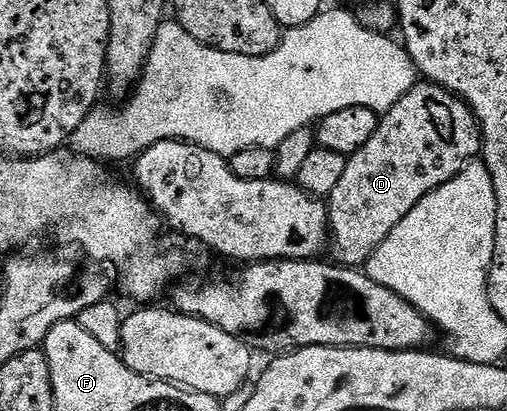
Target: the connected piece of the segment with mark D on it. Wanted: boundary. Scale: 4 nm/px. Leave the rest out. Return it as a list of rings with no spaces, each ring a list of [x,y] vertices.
[[[417,82],[417,84],[402,97],[397,104],[392,105],[389,112],[380,116],[378,130],[374,130],[374,138],[362,146],[352,156],[348,157],[346,171],[338,186],[326,198],[328,206],[328,230],[330,233],[331,259],[341,266],[364,266],[378,246],[386,242],[386,238],[438,186],[450,182],[481,155],[482,137],[480,124],[476,115],[465,100],[447,92],[442,86]]]

